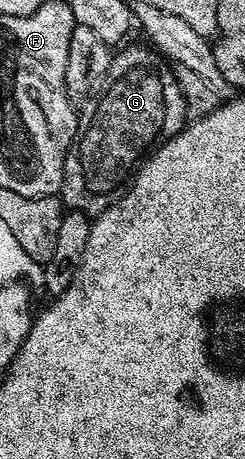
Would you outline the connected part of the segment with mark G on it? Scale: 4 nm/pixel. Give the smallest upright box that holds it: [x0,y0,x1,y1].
[59,46,187,217]

